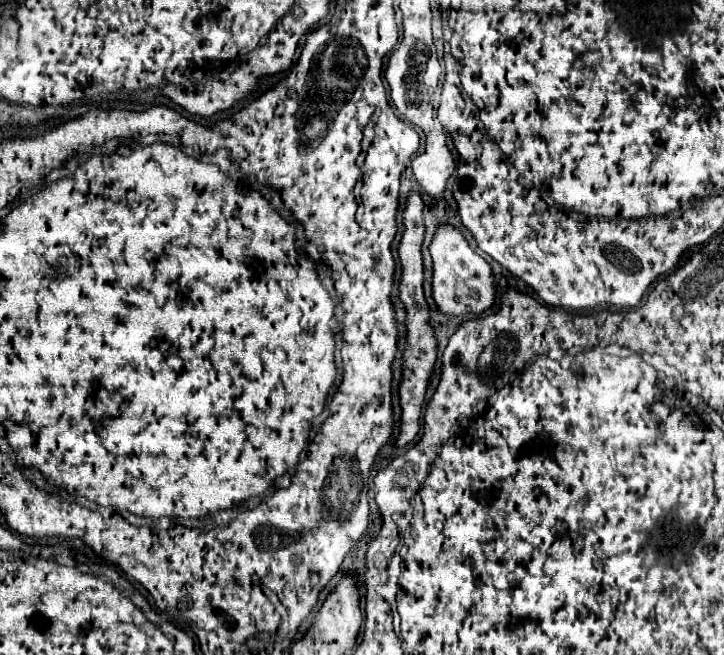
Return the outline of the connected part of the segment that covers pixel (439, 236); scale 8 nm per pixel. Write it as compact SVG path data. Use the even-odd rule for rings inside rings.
M442 223L430 243L430 255L434 261L432 271L432 299L436 307L446 315L480 315L486 309L490 309L496 301L496 279L492 273L492 267L484 257L474 253L470 245L466 243L464 235L454 229L450 223Z

